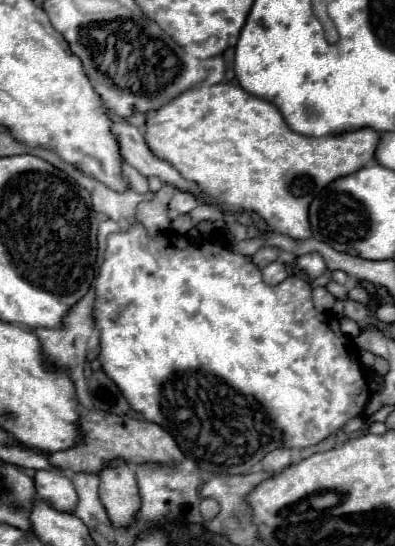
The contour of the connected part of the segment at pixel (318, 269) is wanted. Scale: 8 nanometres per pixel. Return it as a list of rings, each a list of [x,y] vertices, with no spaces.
[[[309,252],[309,254],[299,256],[297,258],[297,268],[301,272],[305,272],[307,278],[311,278],[311,280],[317,278],[317,276],[321,276],[327,270],[325,260],[323,260],[323,256],[319,252]]]

